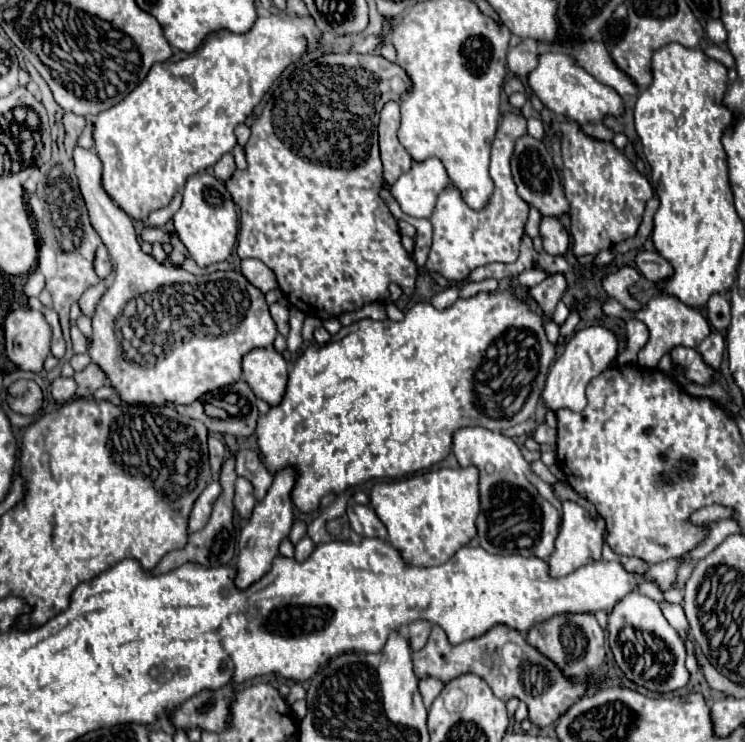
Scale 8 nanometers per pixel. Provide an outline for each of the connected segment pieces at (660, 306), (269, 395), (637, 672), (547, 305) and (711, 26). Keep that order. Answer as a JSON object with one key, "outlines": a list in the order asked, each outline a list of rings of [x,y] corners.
{"outlines":[[[[658,294],[658,296],[650,298],[650,302],[646,306],[642,306],[635,316],[638,320],[642,320],[648,326],[648,330],[650,330],[648,344],[638,352],[638,364],[640,366],[656,368],[658,360],[666,352],[670,352],[672,348],[678,348],[678,346],[698,348],[698,344],[712,332],[708,320],[698,310],[694,310],[694,308],[682,304],[678,298],[666,296],[666,294]]],[[[273,346],[258,348],[244,356],[242,378],[258,398],[268,402],[270,406],[278,406],[286,392],[288,364]]],[[[634,592],[628,594],[608,616],[608,642],[616,664],[638,686],[652,692],[666,694],[680,690],[688,684],[690,672],[684,666],[686,646],[680,634],[668,624],[660,606],[648,596]]],[[[550,274],[544,282],[540,282],[538,286],[530,288],[530,296],[538,302],[538,306],[546,312],[552,314],[558,300],[562,298],[564,290],[566,290],[566,276],[564,274]]],[[[710,20],[710,22],[706,24],[706,34],[708,34],[708,38],[710,38],[714,44],[722,44],[722,42],[726,40],[726,30],[724,30],[724,26],[722,26],[720,20]]]]}

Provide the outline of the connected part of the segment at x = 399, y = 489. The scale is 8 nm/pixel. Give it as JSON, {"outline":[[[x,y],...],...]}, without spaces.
{"outline":[[[474,466],[440,468],[394,482],[376,482],[370,490],[370,506],[386,526],[388,542],[402,550],[406,562],[436,566],[476,536],[478,470],[474,470]]]}

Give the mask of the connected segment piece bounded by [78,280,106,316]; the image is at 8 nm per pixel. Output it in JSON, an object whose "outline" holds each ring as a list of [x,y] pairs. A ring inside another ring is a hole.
{"outline":[[[100,280],[98,284],[90,286],[90,288],[82,294],[82,298],[80,298],[78,302],[80,302],[80,308],[82,308],[82,312],[84,312],[86,316],[92,316],[92,312],[94,312],[94,308],[96,308],[96,304],[100,302],[100,298],[102,298],[104,290],[106,290],[104,280]]]}

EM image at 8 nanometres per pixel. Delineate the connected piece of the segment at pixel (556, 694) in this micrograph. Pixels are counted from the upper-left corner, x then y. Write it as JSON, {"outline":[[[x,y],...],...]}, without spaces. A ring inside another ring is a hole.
{"outline":[[[434,626],[426,646],[422,650],[414,652],[412,660],[414,660],[414,674],[418,680],[432,676],[432,678],[438,678],[440,682],[448,684],[456,676],[468,674],[468,672],[484,678],[496,698],[500,698],[504,702],[508,702],[510,698],[518,698],[518,700],[526,702],[530,722],[536,726],[554,724],[576,700],[582,698],[582,694],[590,686],[590,682],[572,684],[566,678],[562,678],[562,672],[558,670],[558,666],[554,666],[548,658],[542,658],[542,654],[538,654],[538,650],[534,650],[522,634],[514,634],[514,630],[506,630],[506,626],[494,626],[494,630],[490,630],[490,634],[482,634],[482,638],[472,638],[470,642],[462,642],[458,646],[450,646],[450,642],[446,642],[446,634],[442,634],[442,630],[438,630],[438,626]],[[506,642],[514,642],[522,650],[520,666],[516,670],[508,668],[502,662],[502,646]]]}

